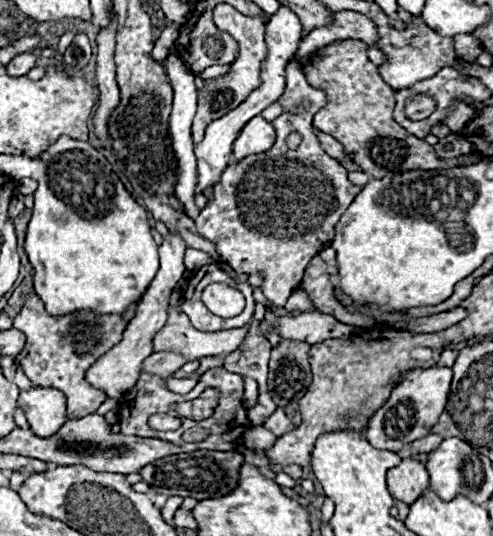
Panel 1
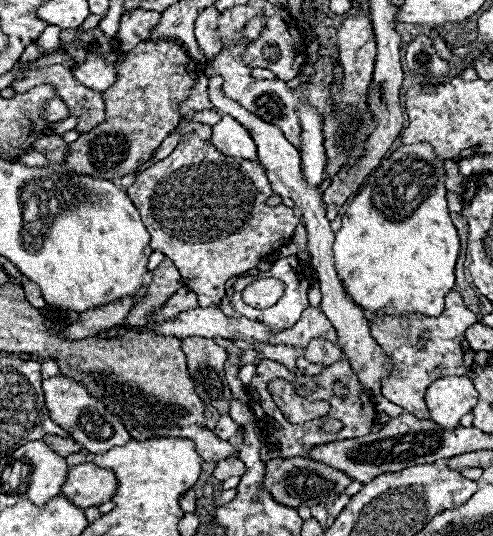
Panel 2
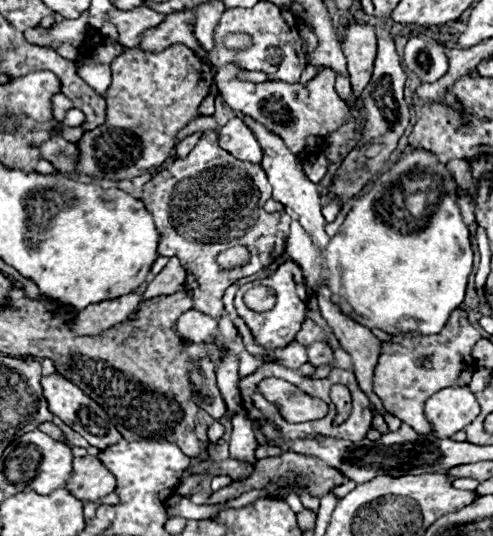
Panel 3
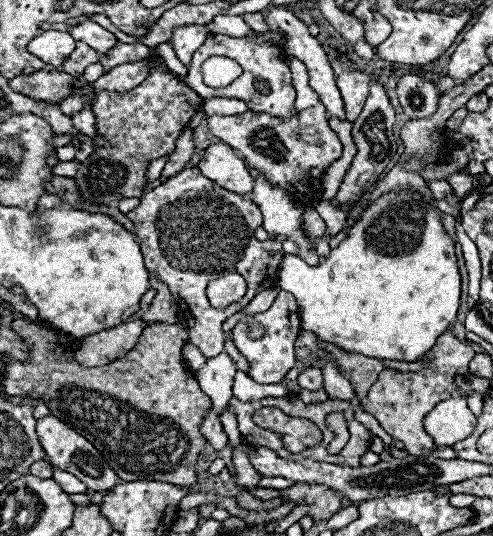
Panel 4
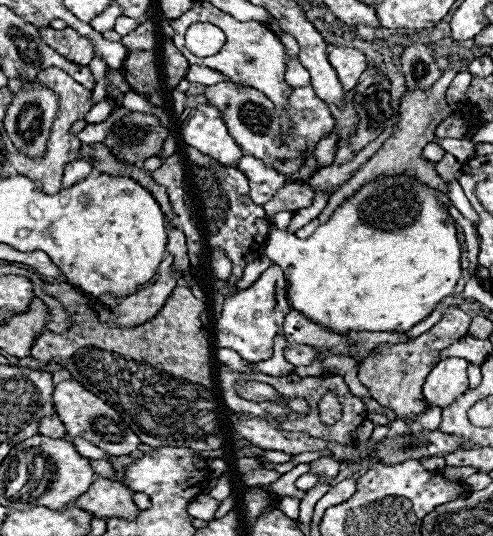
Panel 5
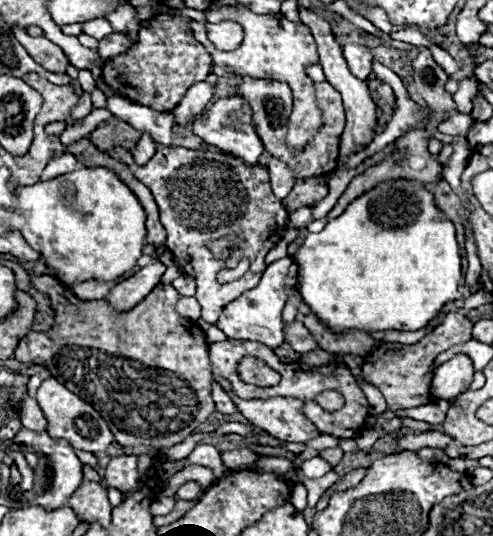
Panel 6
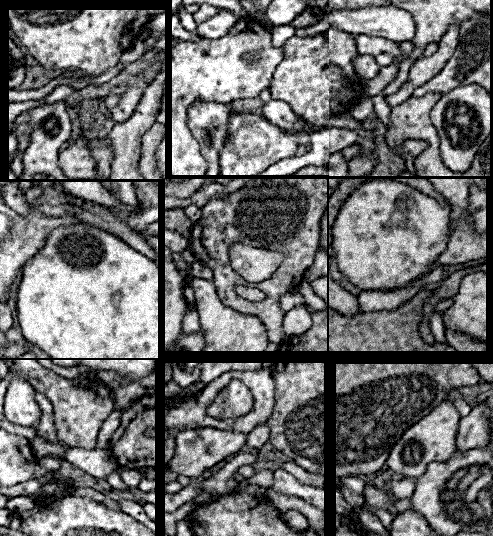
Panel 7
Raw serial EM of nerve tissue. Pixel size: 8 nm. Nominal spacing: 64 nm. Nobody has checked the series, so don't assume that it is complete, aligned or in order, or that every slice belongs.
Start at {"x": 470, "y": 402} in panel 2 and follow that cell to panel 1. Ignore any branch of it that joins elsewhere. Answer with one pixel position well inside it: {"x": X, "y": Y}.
{"x": 44, "y": 407}

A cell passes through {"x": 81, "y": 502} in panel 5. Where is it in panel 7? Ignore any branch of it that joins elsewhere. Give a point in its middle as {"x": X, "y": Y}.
{"x": 408, "y": 533}

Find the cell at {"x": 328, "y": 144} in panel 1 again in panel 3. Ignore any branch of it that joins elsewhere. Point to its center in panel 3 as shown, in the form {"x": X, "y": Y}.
{"x": 182, "y": 150}

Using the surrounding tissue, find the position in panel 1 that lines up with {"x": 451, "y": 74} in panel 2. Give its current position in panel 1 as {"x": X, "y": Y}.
{"x": 49, "y": 76}

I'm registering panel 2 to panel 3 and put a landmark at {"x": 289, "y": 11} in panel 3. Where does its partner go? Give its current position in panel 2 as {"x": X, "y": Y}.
{"x": 285, "y": 10}

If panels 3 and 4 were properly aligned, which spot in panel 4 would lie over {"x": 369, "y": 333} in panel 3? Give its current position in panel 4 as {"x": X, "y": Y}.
{"x": 362, "y": 356}

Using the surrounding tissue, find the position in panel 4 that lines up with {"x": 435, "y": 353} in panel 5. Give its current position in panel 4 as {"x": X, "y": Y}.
{"x": 438, "y": 389}

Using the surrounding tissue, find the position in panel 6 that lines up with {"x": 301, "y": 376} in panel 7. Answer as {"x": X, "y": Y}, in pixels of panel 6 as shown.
{"x": 180, "y": 347}

